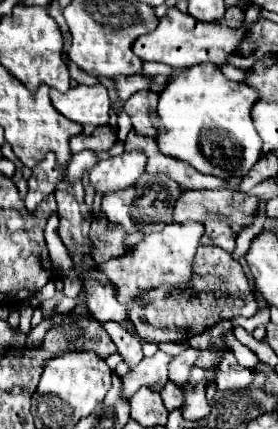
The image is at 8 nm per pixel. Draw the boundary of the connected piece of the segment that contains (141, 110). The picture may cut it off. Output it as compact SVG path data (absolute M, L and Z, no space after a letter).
M141 90L141 92L135 92L123 106L123 110L129 114L131 122L133 122L133 130L137 134L143 134L143 136L155 136L155 128L151 126L151 120L147 116L147 110L153 108L157 104L157 98L159 94L153 92L153 90Z

